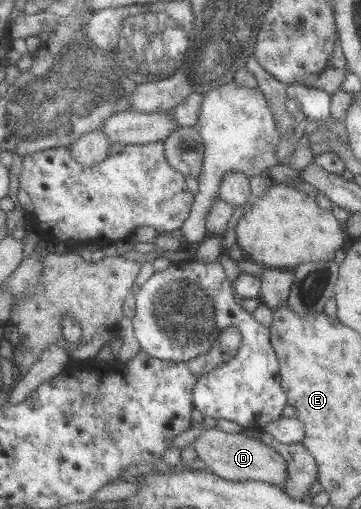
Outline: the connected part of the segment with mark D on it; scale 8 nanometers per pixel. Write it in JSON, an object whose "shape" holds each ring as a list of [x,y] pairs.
{"shape":[[[217,427],[201,430],[201,432],[195,436],[195,440],[191,442],[190,446],[197,455],[196,459],[199,459],[205,464],[205,470],[210,471],[223,480],[255,480],[282,487],[287,478],[287,466],[285,465],[285,460],[279,454],[275,453],[271,447],[263,444],[259,439],[248,438],[241,433],[227,434],[227,432],[222,432]]]}

